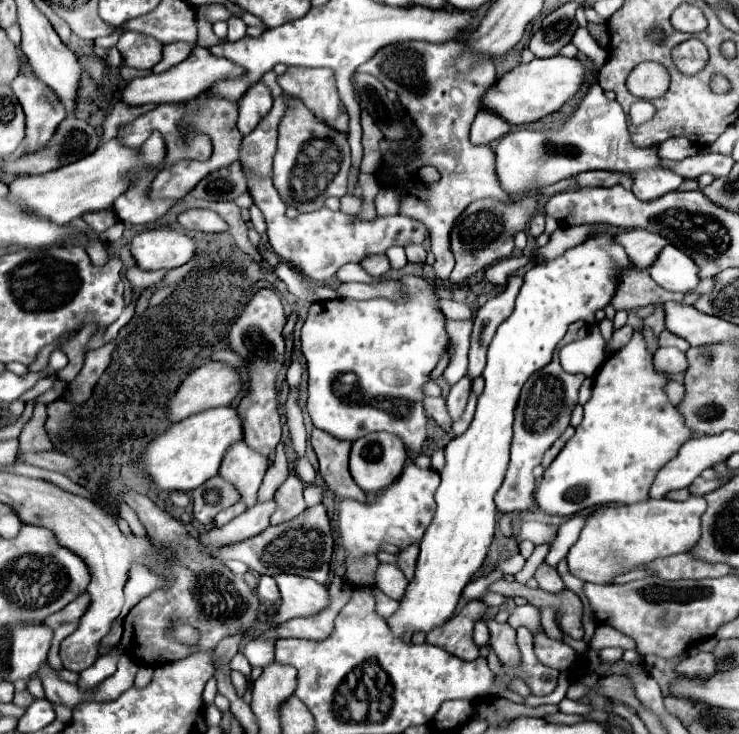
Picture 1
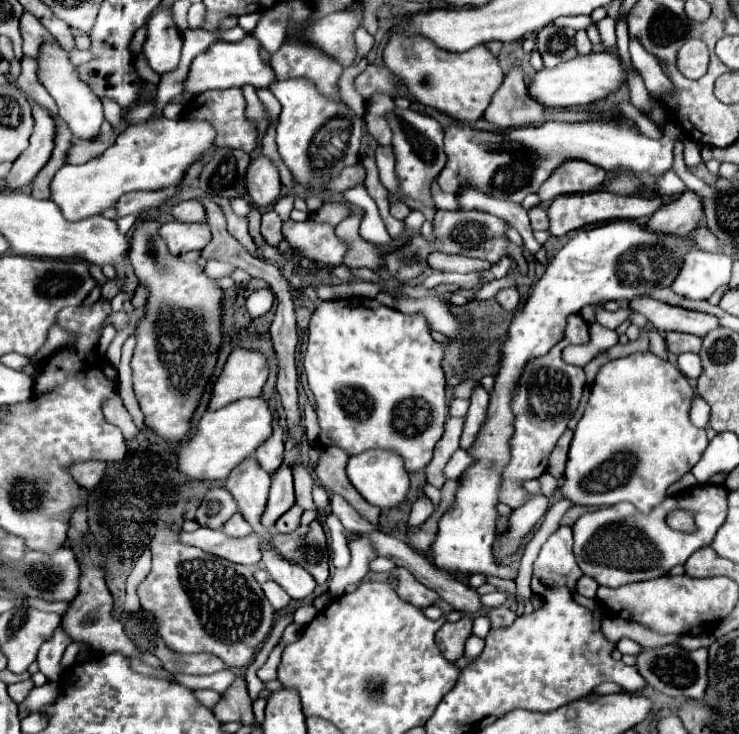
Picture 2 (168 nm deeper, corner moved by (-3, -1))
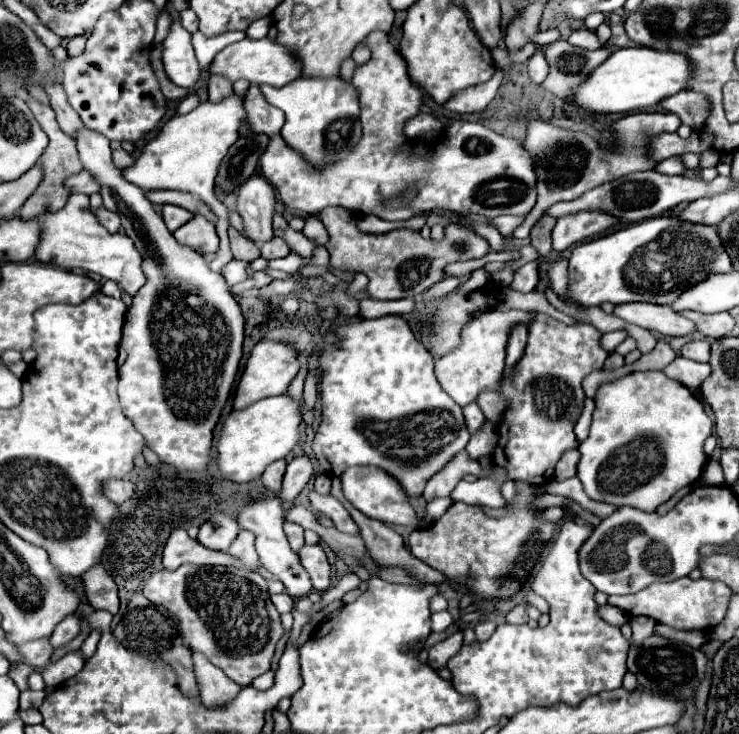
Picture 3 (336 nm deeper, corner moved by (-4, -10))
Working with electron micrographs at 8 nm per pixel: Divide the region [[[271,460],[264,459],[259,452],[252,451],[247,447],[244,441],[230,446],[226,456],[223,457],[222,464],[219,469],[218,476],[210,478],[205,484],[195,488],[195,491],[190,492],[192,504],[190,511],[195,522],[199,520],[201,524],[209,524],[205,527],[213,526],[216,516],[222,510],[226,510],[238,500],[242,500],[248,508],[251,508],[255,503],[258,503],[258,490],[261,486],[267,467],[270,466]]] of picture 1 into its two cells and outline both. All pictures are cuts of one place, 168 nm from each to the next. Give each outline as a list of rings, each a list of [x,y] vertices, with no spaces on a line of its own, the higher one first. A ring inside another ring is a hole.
[[[239,441],[226,452],[218,475],[233,484],[242,502],[251,508],[258,503],[258,490],[270,463],[271,460],[264,459],[259,452],[247,447],[244,441]]]
[[[215,476],[207,480],[205,484],[195,488],[190,492],[192,504],[190,511],[195,522],[199,520],[201,524],[209,524],[205,527],[213,526],[216,516],[222,510],[226,510],[240,500],[239,492],[233,484],[227,483],[221,476]]]

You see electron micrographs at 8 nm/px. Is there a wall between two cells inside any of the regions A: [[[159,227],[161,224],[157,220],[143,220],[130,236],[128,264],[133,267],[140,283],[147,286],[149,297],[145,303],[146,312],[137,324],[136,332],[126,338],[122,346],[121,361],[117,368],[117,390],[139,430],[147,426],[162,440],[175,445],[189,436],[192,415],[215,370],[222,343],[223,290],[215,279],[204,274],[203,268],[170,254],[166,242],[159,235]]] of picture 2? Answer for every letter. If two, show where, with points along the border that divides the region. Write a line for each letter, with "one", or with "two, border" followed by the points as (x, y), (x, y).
A: two, border (136, 332), (136, 341), (130, 362), (131, 381), (132, 390), (145, 425)

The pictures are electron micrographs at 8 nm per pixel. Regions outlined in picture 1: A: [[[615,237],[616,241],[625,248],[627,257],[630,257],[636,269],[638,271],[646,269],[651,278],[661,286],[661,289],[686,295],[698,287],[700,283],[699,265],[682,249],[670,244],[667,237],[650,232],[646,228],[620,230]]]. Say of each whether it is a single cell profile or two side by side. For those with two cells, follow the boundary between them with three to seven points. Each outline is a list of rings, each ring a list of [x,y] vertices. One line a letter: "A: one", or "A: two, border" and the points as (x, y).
A: two, border (669, 243), (659, 252), (657, 258), (646, 269)

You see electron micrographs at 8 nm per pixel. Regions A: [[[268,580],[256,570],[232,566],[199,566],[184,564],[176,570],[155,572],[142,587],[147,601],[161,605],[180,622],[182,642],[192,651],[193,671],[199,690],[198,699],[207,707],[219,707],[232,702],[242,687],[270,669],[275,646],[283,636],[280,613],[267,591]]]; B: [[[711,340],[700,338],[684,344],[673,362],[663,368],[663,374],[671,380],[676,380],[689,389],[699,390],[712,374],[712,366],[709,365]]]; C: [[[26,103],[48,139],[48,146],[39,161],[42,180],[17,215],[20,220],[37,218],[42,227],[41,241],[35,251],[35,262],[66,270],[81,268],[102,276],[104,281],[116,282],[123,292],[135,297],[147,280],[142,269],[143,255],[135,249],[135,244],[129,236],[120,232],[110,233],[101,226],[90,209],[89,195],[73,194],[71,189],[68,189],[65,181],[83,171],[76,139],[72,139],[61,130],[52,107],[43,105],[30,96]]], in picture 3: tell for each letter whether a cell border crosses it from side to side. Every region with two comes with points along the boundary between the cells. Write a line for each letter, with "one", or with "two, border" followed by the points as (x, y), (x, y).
A: two, border (191, 650), (194, 649), (201, 652), (242, 686)
B: two, border (680, 355), (694, 359), (707, 363)
C: two, border (72, 193), (59, 209), (40, 213), (35, 217)

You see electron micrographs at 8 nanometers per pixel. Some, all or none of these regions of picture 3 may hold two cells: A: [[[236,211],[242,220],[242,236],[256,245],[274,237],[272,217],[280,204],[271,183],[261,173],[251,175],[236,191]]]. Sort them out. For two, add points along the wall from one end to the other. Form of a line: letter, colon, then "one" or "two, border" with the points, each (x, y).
A: one

